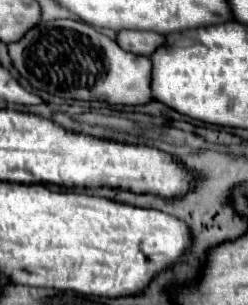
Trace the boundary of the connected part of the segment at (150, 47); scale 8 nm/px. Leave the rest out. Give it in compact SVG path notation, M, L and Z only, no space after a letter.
M121 30L117 40L123 50L139 56L151 56L157 48L165 44L165 36L159 36L157 32L139 32L139 30L129 30L129 32Z

